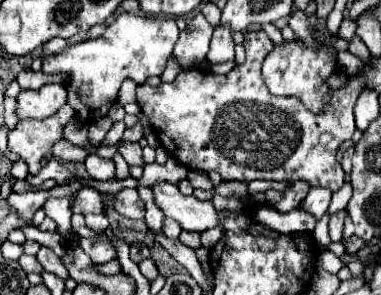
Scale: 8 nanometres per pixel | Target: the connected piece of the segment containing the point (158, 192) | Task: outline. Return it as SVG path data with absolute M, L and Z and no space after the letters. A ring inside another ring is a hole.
M161 181L151 187L155 205L163 211L165 217L175 219L185 231L205 231L217 225L217 213L211 201L201 201L197 197L185 197L177 185Z

